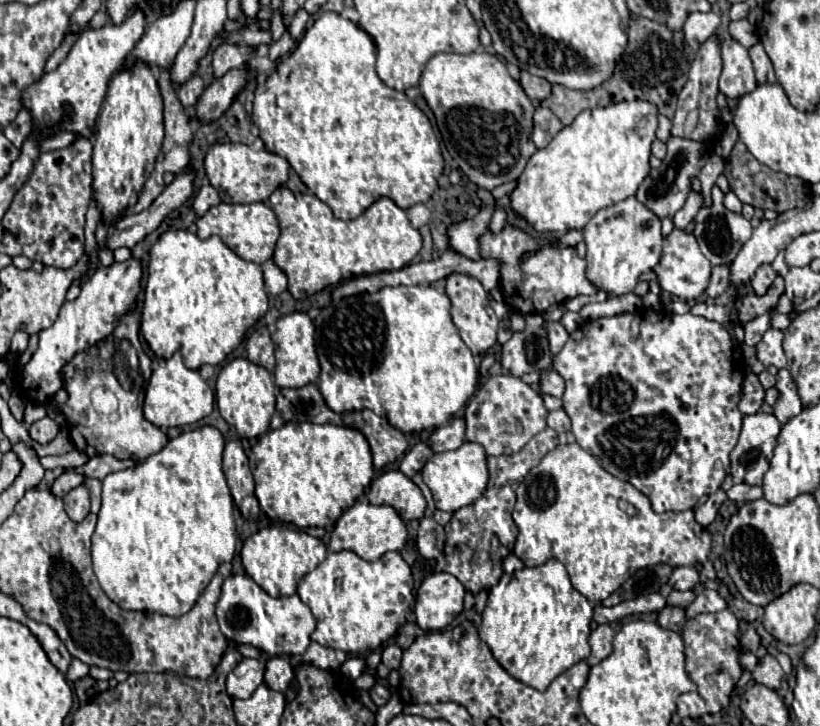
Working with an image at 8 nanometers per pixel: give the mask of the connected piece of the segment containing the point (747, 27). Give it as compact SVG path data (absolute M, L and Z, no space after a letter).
M741 19L741 21L731 21L729 23L729 33L735 41L739 41L745 49L751 49L755 45L755 39L757 39L757 31L755 31L755 25L751 25L747 19Z

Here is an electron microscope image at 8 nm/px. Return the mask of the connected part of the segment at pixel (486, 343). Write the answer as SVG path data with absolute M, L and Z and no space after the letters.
M453 273L451 277L447 277L445 291L451 299L451 317L455 327L459 329L461 339L465 341L465 345L471 349L473 355L483 355L497 343L497 325L499 325L499 319L487 301L487 291L483 289L483 285L479 285L479 281L475 281L475 277L467 277L461 273Z

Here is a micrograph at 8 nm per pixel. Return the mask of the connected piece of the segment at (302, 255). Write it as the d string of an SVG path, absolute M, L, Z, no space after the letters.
M287 187L275 189L269 197L269 205L281 227L273 263L287 275L289 293L295 299L309 299L325 287L357 275L401 269L421 249L419 231L411 227L407 213L387 197L375 201L361 217L351 221L335 219L331 209L315 195L297 199Z

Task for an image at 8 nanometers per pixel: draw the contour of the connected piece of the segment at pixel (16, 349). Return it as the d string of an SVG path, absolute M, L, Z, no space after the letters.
M19 331L13 335L11 339L11 353L23 353L27 349L27 343L29 343L29 335Z

